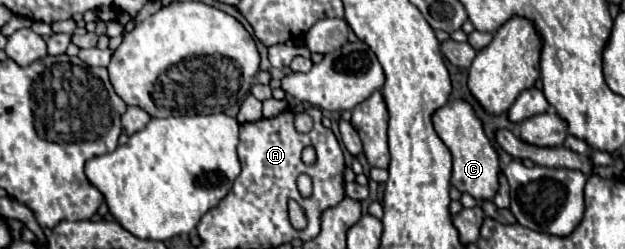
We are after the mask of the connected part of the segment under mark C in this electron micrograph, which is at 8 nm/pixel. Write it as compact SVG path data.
M448 100L432 114L432 122L436 134L452 152L452 186L456 186L460 192L472 194L476 200L492 200L492 196L496 194L496 176L500 172L500 162L474 108L466 100Z

